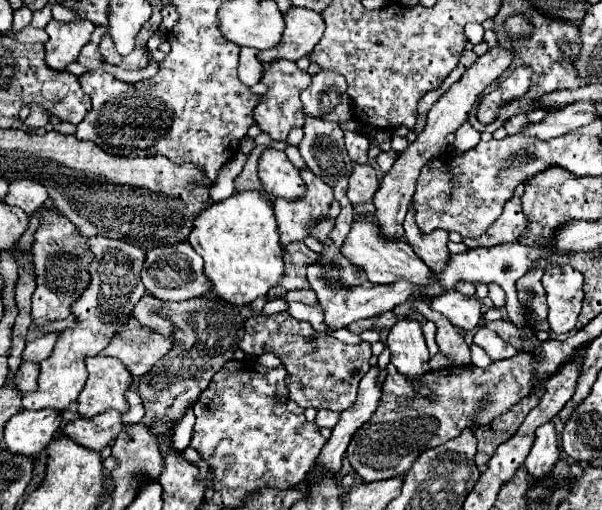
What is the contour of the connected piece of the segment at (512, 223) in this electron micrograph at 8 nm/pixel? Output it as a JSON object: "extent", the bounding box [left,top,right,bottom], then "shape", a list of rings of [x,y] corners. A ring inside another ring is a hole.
{"extent":[463,196,527,248],"shape":[[[513,196],[505,208],[499,220],[495,220],[487,234],[479,238],[467,238],[463,240],[469,248],[485,248],[485,246],[497,246],[503,242],[517,242],[527,230],[527,216],[521,210],[521,198]]]}

